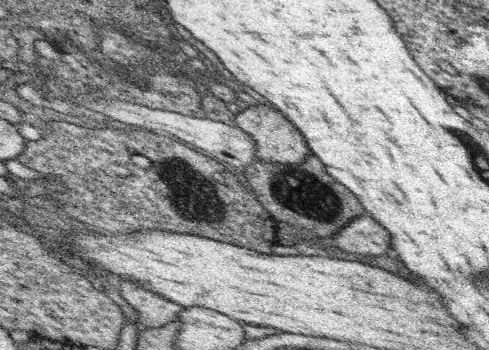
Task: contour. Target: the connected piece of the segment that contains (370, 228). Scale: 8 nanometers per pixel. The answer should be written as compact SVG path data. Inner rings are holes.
M368 216L352 219L332 238L338 250L360 256L382 256L390 246L386 229Z

